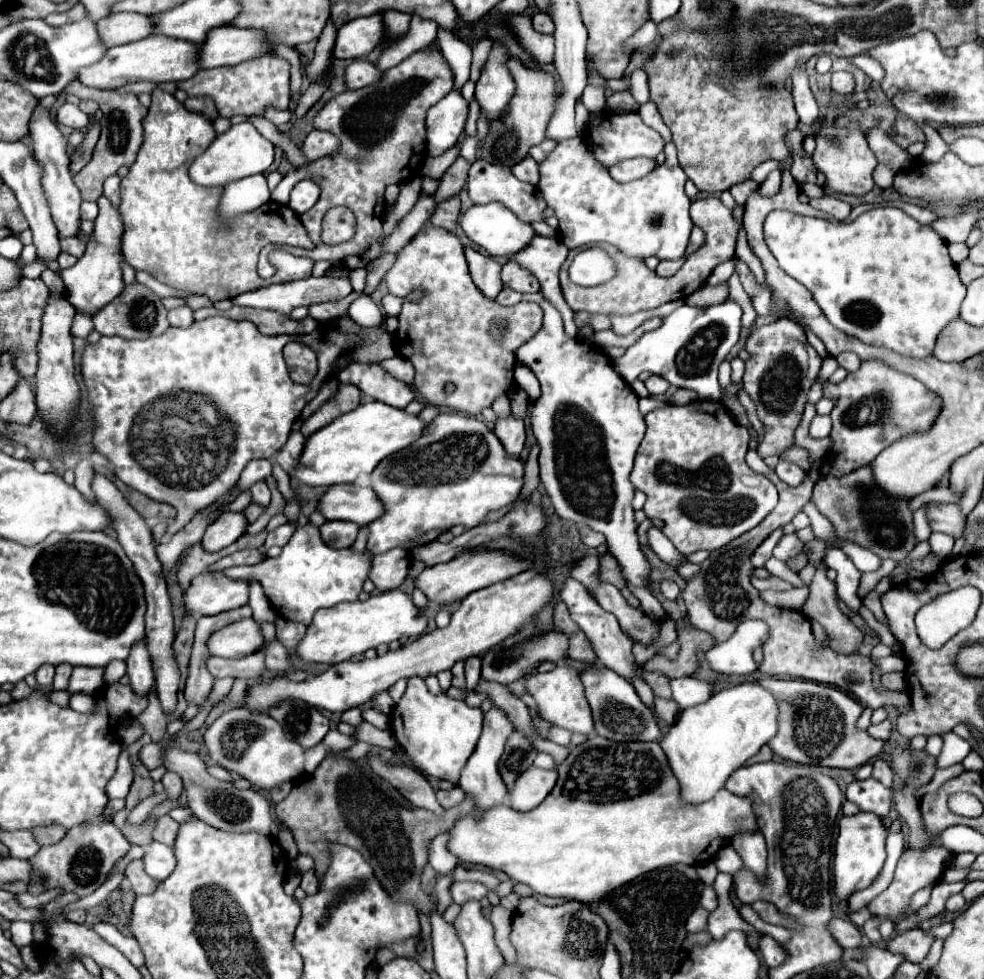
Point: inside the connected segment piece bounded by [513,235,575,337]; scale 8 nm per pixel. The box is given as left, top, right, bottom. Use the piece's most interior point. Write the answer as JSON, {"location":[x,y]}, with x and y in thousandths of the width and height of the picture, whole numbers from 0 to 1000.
{"location":[552,261]}

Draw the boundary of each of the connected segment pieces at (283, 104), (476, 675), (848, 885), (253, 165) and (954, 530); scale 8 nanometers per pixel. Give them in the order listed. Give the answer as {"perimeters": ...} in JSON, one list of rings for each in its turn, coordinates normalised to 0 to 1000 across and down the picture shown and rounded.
{"perimeters":[[[[269,56],[265,60],[257,60],[251,64],[243,64],[239,68],[221,68],[221,70],[204,70],[198,79],[190,83],[182,83],[180,89],[186,91],[192,99],[214,99],[225,120],[237,117],[267,117],[271,107],[282,111],[294,109],[294,62],[282,56]]],[[[477,671],[475,673],[475,679],[473,679],[475,706],[481,706],[487,694],[489,694],[489,671]]],[[[873,828],[865,835],[853,837],[853,853],[849,859],[849,879],[847,879],[847,898],[849,898],[849,914],[853,920],[861,920],[865,912],[883,906],[895,892],[899,882],[899,857],[901,847],[895,837],[887,830]]],[[[243,126],[233,130],[227,138],[223,138],[212,152],[202,158],[196,169],[192,171],[192,181],[206,191],[229,191],[231,187],[237,187],[241,183],[269,177],[273,169],[277,166],[277,146],[269,142],[255,126]]],[[[948,516],[942,520],[942,530],[948,542],[962,544],[975,551],[981,544],[981,526],[977,526],[977,518],[973,516]]]]}

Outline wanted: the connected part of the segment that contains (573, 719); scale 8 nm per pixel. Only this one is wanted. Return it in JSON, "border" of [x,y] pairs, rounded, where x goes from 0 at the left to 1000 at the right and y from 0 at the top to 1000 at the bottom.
{"border":[[[566,679],[562,685],[556,687],[542,687],[534,694],[534,704],[542,710],[546,716],[546,728],[552,736],[572,743],[580,749],[590,749],[590,751],[603,751],[603,734],[599,726],[599,718],[595,714],[592,698],[588,694],[588,687],[576,679]]]}

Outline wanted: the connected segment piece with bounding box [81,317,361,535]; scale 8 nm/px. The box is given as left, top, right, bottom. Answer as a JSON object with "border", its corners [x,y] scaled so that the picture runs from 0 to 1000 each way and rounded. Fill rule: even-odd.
{"border":[[[212,324],[188,336],[172,334],[155,346],[103,344],[97,352],[88,352],[82,363],[82,385],[88,395],[90,422],[97,430],[92,455],[115,475],[119,489],[127,495],[180,520],[180,532],[170,538],[170,544],[178,546],[202,520],[229,506],[243,491],[253,471],[273,469],[292,453],[298,430],[336,383],[340,367],[365,352],[365,342],[349,342],[338,330],[326,330],[314,342],[271,344],[255,328],[231,324]],[[294,348],[304,348],[322,363],[324,379],[314,393],[304,393],[294,385],[288,367],[288,354]]]}

